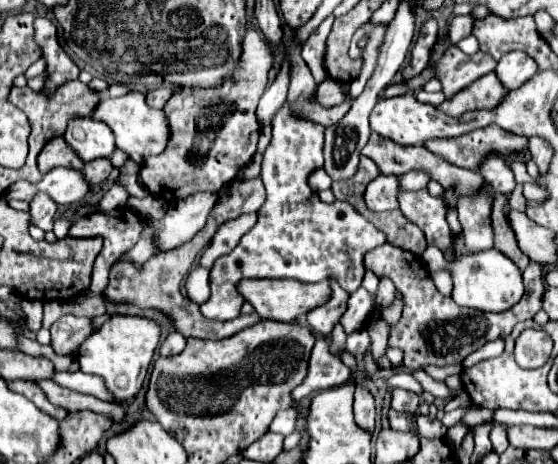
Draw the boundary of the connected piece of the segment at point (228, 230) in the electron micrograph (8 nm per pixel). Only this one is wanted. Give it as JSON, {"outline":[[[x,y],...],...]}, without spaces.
{"outline":[[[256,213],[240,215],[240,217],[236,217],[236,219],[226,221],[226,223],[216,231],[212,243],[210,243],[210,245],[206,247],[206,251],[202,253],[200,265],[202,265],[204,269],[212,269],[214,261],[216,261],[220,255],[228,253],[232,247],[236,247],[238,241],[240,241],[240,237],[242,237],[248,229],[252,229],[254,223],[256,223]]]}

